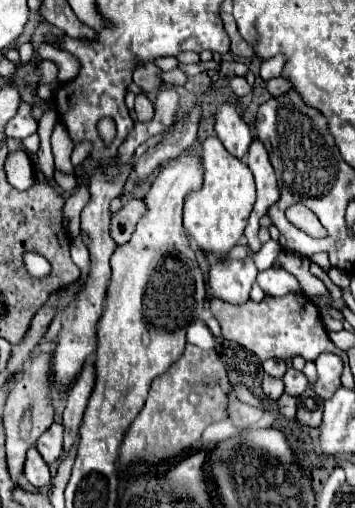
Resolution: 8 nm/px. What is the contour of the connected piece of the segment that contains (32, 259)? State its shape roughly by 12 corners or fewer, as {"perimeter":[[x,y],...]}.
{"perimeter":[[26,254],[24,262],[34,278],[50,274],[50,264],[40,254]]}

